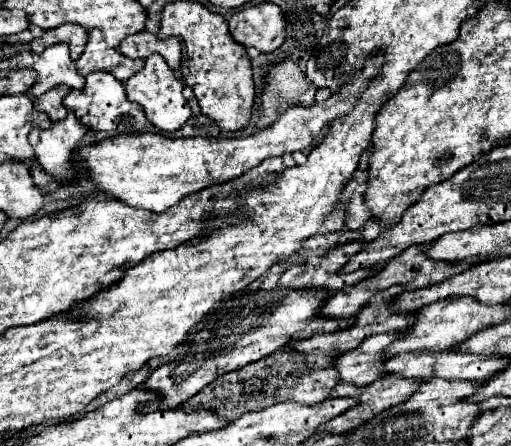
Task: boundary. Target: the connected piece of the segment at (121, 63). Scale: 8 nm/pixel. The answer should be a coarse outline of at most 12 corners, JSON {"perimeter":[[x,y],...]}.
{"perimeter":[[90,30],[76,60],[82,76],[104,70],[126,82],[144,60],[126,58]]}

